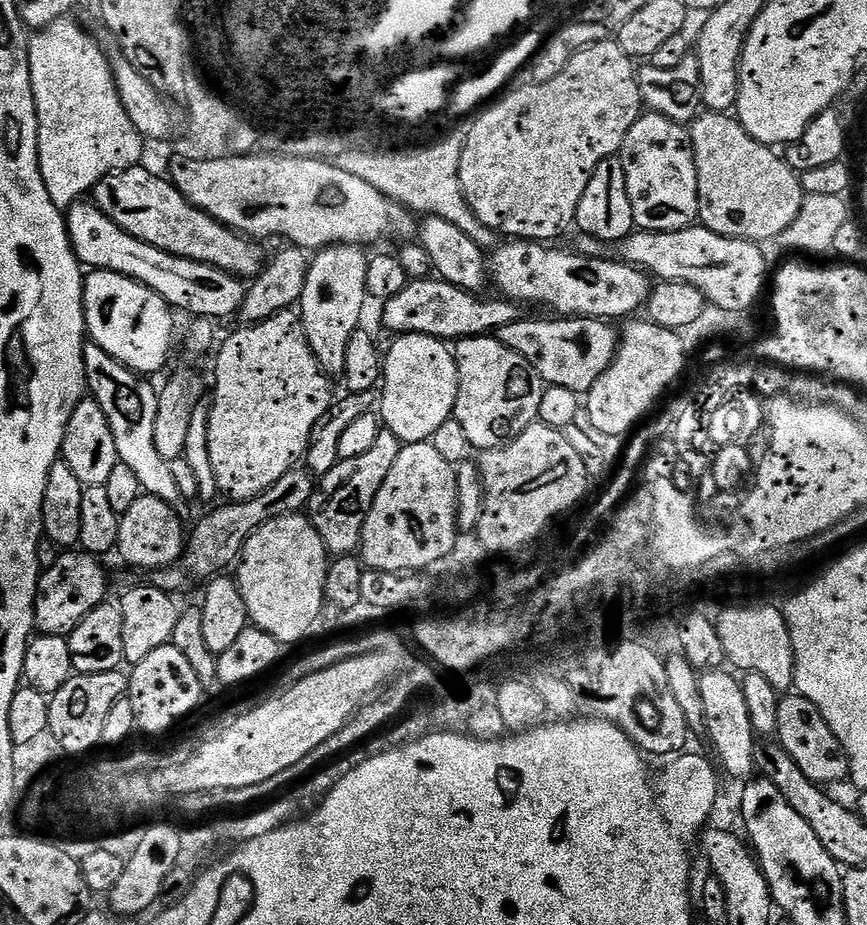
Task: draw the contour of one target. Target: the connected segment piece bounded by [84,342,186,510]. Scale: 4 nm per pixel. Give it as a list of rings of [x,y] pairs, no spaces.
[[[88,342],[84,346],[84,361],[88,370],[88,387],[91,399],[102,406],[106,418],[110,422],[110,430],[114,434],[114,446],[120,455],[120,463],[130,466],[138,477],[141,489],[149,496],[157,496],[162,502],[166,502],[174,509],[185,507],[186,501],[178,482],[174,478],[174,470],[171,463],[158,454],[158,445],[154,442],[154,422],[158,422],[158,406],[160,405],[160,393],[157,385],[152,385],[151,379],[145,378],[133,368],[127,368],[122,362],[118,362],[106,350],[102,350],[96,344]]]

